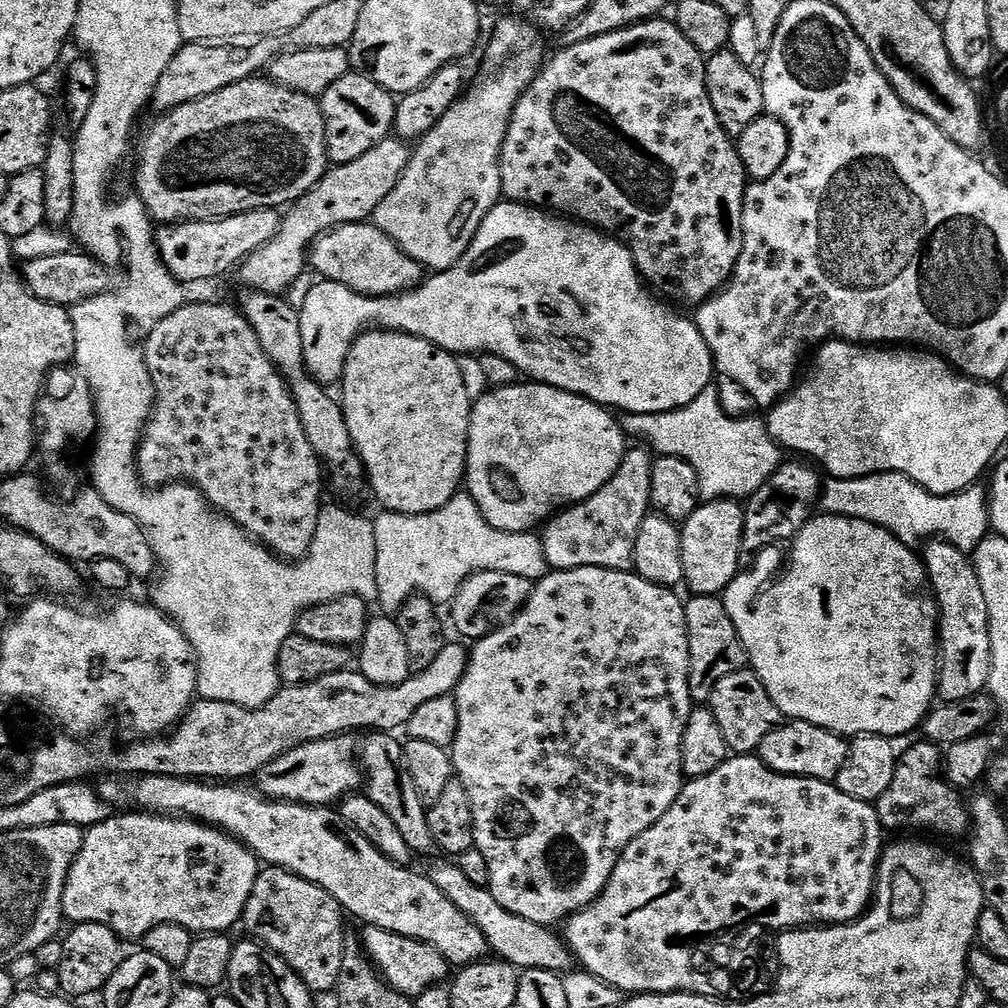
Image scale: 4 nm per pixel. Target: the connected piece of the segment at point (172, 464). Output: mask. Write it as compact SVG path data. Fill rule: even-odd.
M224 302L215 304L185 304L174 314L162 318L147 333L143 341L144 361L152 379L152 412L144 426L138 445L136 466L140 479L148 486L163 486L177 482L187 482L200 491L201 496L220 513L233 520L242 531L253 540L267 548L273 556L281 560L299 562L309 555L312 543L316 540L316 531L320 528L320 495L326 492L326 472L322 461L316 457L314 446L310 446L310 438L306 438L306 430L302 430L302 418L298 414L298 406L292 397L283 376L270 362L270 358L262 350L250 322L235 307L227 308Z

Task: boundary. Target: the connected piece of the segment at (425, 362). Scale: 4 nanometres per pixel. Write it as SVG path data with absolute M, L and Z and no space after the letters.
M369 330L363 332L352 344L350 354L344 363L344 379L342 389L342 407L344 409L344 421L350 430L352 444L356 447L356 453L360 455L360 460L364 464L367 483L370 485L370 492L376 495L376 500L381 505L381 509L406 514L407 516L417 516L438 510L446 506L461 491L466 480L466 469L468 466L468 431L472 421L471 398L466 396L463 386L462 374L458 370L457 357L437 344L426 342L417 336L411 336L405 332L386 332L383 330Z

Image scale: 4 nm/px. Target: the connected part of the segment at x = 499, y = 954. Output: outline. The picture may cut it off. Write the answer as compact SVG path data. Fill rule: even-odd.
M448 863L452 864L434 865L430 879L434 886L438 886L438 890L442 890L442 894L446 894L446 898L450 898L450 902L454 902L454 906L458 906L458 910L462 910L462 914L466 914L466 918L470 918L470 922L474 922L474 926L478 926L478 930L482 930L493 957L505 960L517 970L533 968L564 974L573 967L572 951L561 935L556 933L555 936L551 927L530 922L530 918L518 918L518 914L510 914L510 910L498 906L498 898L494 898L488 887L470 882L459 863Z

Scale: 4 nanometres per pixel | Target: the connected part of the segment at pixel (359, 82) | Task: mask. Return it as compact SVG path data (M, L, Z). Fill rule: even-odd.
M359 70L349 71L348 75L338 78L338 82L319 97L318 103L324 115L324 145L333 165L362 158L362 154L389 139L396 122L397 97Z

